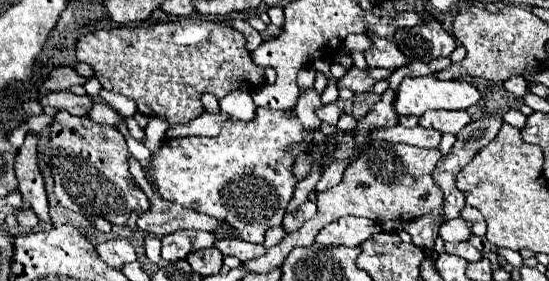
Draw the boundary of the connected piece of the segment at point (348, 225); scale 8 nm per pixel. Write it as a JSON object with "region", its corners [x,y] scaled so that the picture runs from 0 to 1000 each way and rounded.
{"region":[[[630,769],[587,811],[572,861],[587,875],[623,875],[623,868],[656,875],[663,854],[670,854],[685,826],[696,826],[692,797],[681,797],[678,783],[667,783],[667,776]]]}

